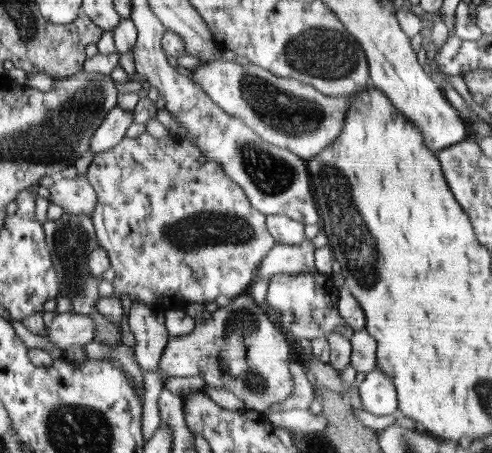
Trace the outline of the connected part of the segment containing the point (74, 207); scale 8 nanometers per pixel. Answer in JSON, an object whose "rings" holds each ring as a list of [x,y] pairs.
{"rings":[[[58,176],[49,188],[49,202],[58,204],[64,213],[91,217],[97,200],[97,192],[92,187],[84,176],[71,179]]]}

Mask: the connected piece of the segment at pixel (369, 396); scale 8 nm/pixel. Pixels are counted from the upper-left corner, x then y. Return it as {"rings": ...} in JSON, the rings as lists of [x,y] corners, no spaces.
{"rings":[[[378,368],[368,373],[365,379],[359,384],[358,392],[362,400],[362,409],[374,416],[390,416],[397,411],[397,392],[396,386],[390,380],[392,376],[384,375]]]}

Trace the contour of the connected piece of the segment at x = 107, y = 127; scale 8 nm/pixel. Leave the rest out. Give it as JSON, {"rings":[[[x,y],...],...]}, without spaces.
{"rings":[[[118,105],[109,113],[104,123],[96,131],[90,142],[89,150],[94,155],[114,149],[118,142],[126,135],[128,128],[133,122],[131,112],[123,110]]]}

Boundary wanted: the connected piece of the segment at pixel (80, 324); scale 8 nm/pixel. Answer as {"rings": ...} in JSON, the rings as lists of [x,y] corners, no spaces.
{"rings":[[[72,311],[58,313],[44,333],[54,346],[66,350],[73,345],[85,345],[94,340],[94,321],[80,313]]]}

